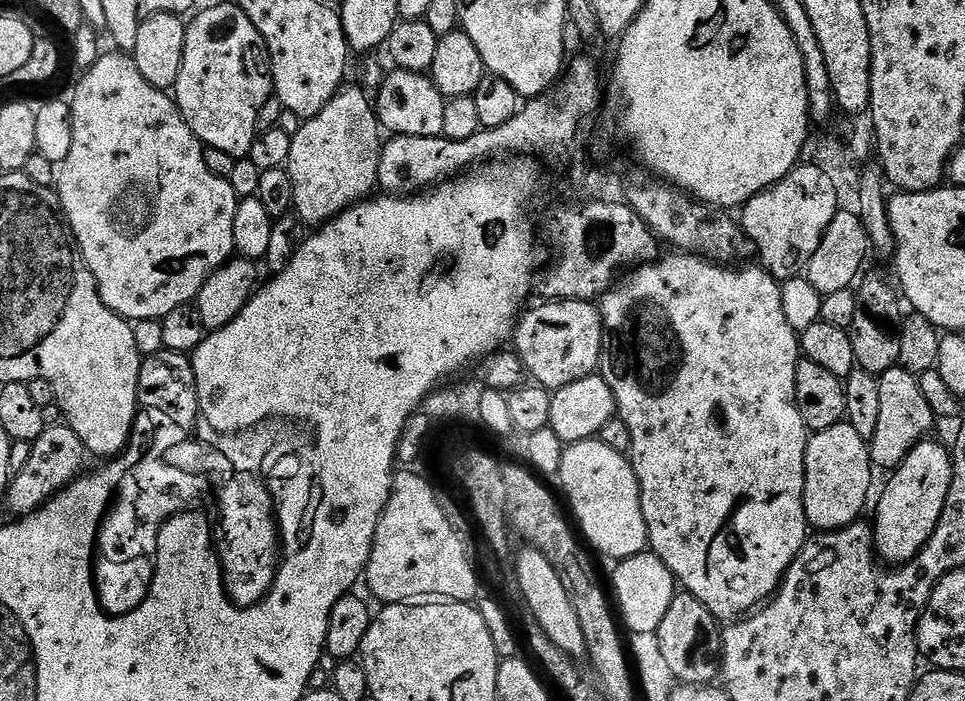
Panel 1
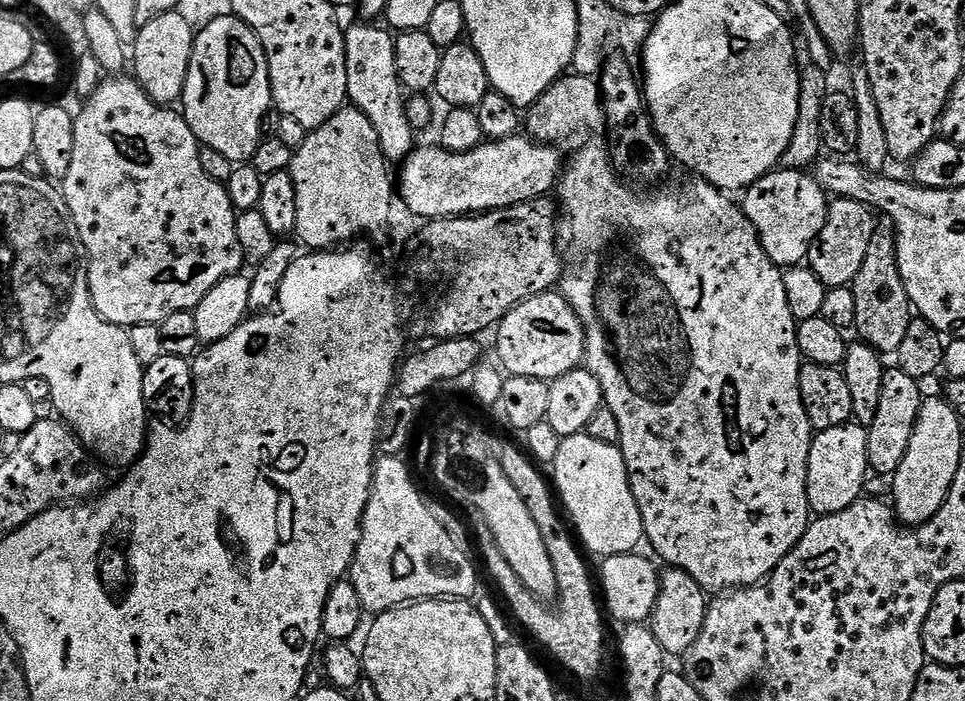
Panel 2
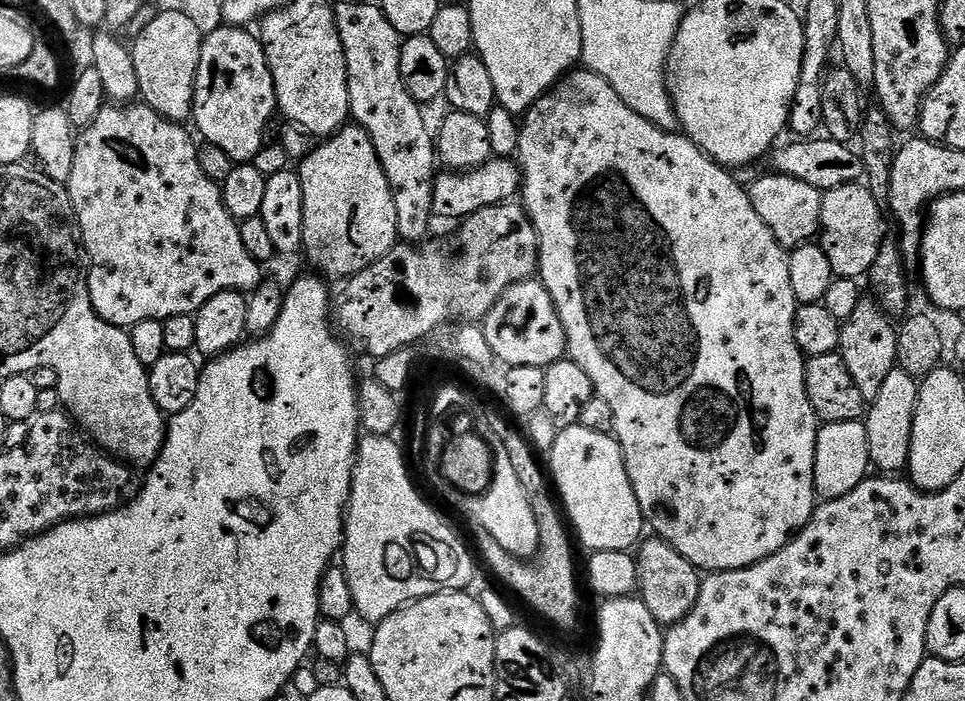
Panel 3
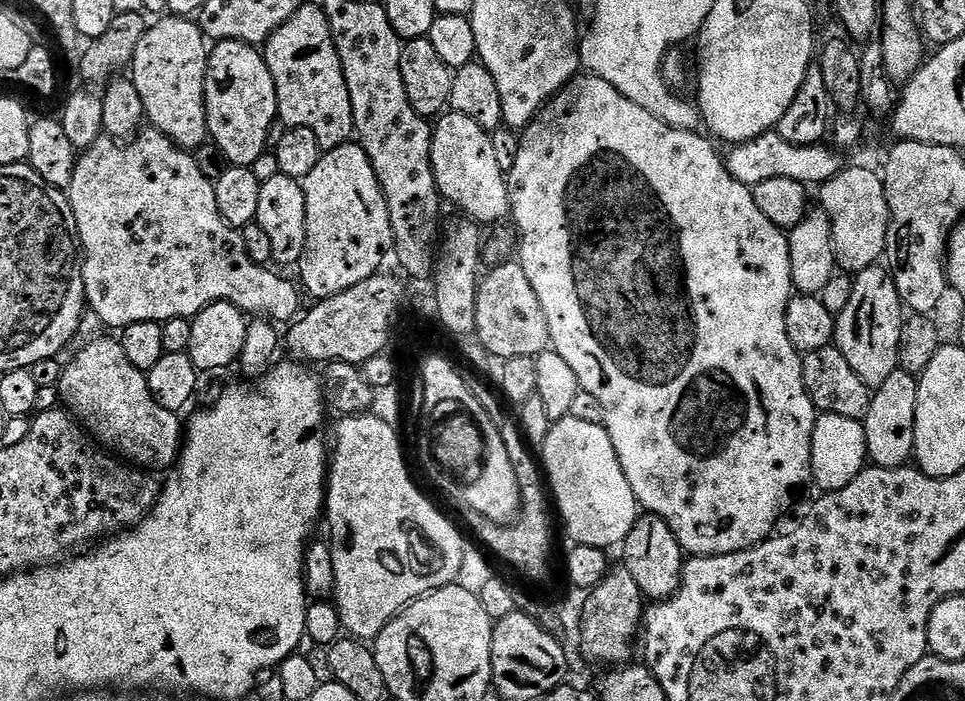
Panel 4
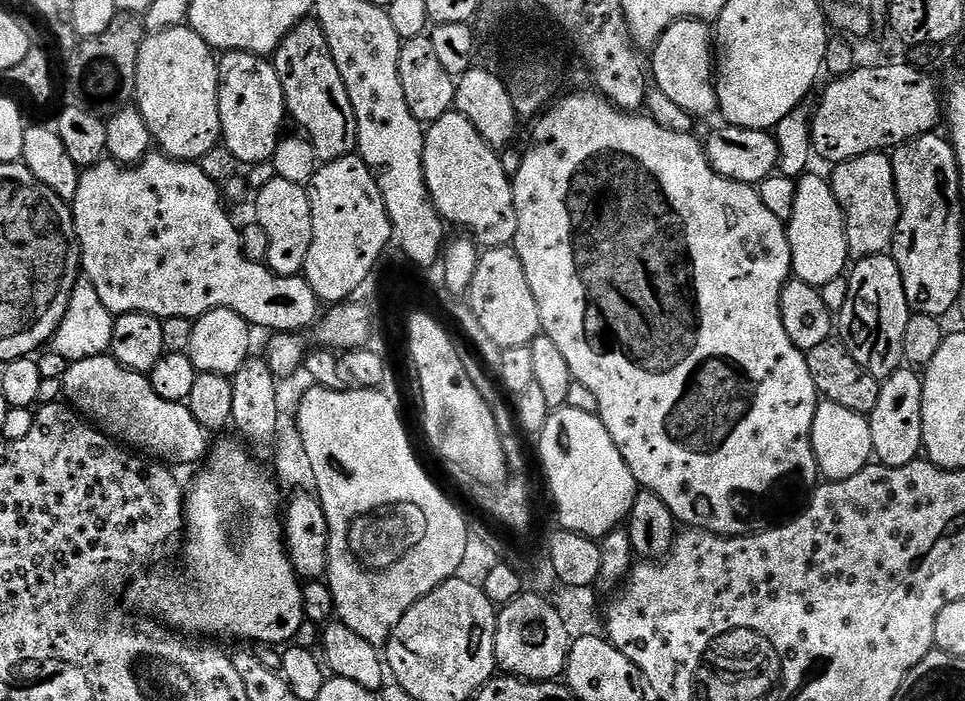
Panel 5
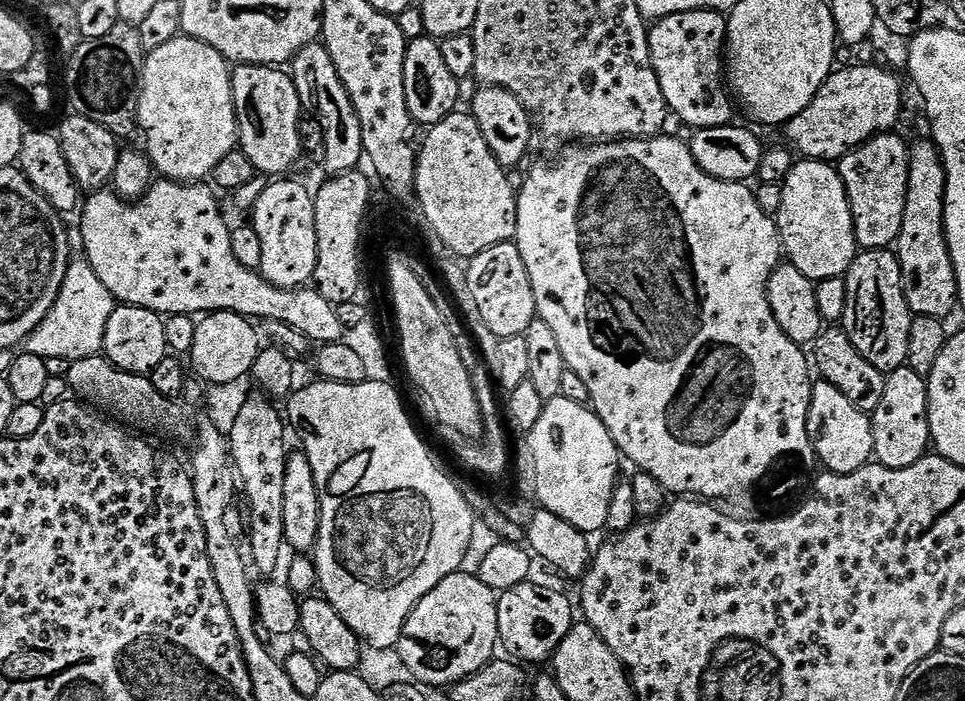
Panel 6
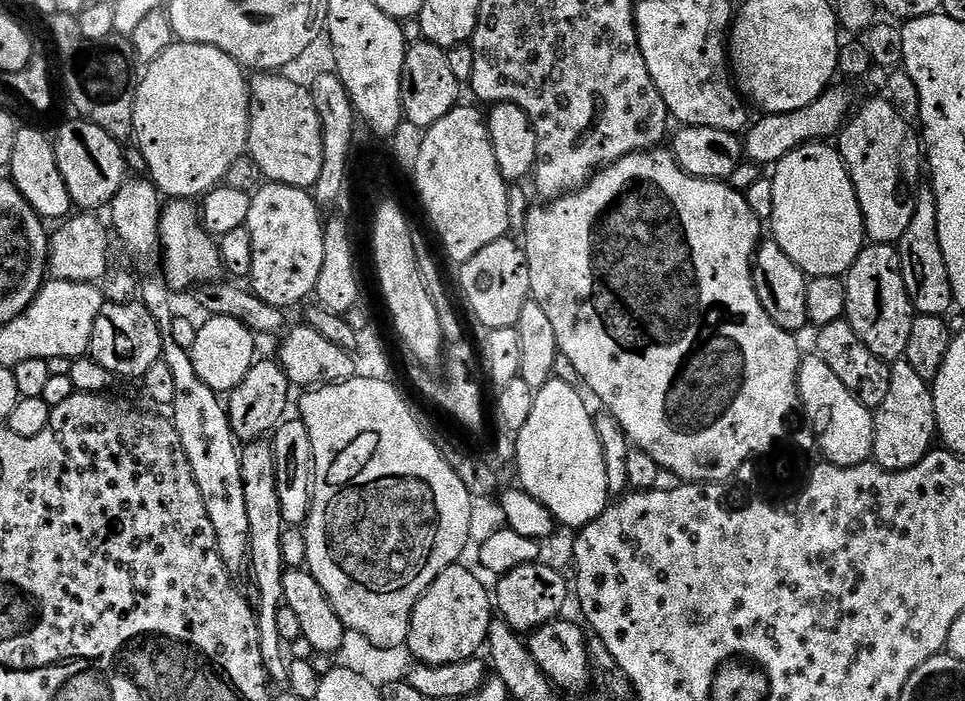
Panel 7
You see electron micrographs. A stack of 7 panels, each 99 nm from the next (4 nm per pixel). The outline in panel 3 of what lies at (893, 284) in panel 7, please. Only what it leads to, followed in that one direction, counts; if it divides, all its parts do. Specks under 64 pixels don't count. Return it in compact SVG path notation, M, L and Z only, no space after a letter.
M861 299L858 310L854 310L854 314L850 314L850 318L843 321L838 349L838 353L846 362L846 369L850 372L854 386L858 386L858 391L866 402L878 398L878 390L882 390L882 382L886 382L886 377L898 366L897 325L893 323L887 312L880 308L875 299L869 299Z

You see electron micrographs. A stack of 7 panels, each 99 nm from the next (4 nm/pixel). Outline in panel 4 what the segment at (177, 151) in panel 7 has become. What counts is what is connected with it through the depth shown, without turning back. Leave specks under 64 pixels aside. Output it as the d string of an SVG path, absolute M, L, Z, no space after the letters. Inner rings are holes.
M165 15L165 20L153 23L142 34L138 50L134 50L131 67L136 74L131 77L142 106L147 123L157 128L180 148L195 150L209 139L206 122L206 66L210 51L209 41L195 19L183 16ZM164 68L164 92L156 88L155 72Z

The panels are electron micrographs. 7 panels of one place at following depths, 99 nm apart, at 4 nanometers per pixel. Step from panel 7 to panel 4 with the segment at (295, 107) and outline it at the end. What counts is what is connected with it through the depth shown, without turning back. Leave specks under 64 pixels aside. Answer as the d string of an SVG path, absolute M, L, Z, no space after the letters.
M217 40L211 45L206 66L206 122L211 143L223 154L229 165L251 168L269 147L268 135L276 124L277 103L274 78L267 68L261 49L237 40Z

